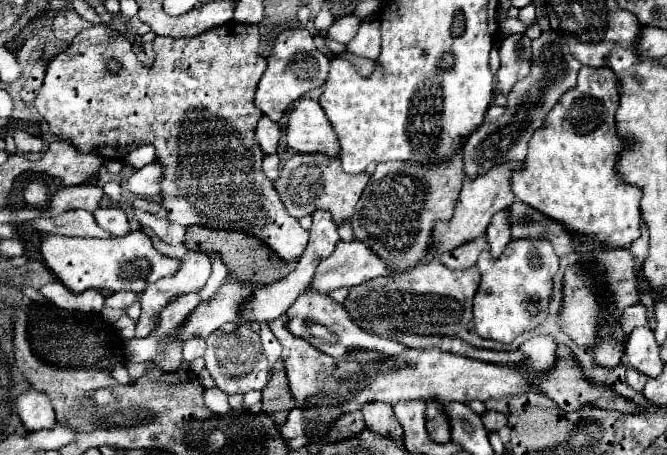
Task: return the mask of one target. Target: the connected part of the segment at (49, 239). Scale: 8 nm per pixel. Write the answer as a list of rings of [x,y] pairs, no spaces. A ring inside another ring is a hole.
[[[143,230],[129,232],[121,238],[71,238],[71,236],[53,236],[43,234],[41,242],[41,256],[51,272],[71,290],[71,292],[85,292],[89,288],[95,290],[131,290],[141,294],[147,284],[157,282],[159,278],[173,276],[181,268],[181,260],[163,256],[155,250],[149,234]]]

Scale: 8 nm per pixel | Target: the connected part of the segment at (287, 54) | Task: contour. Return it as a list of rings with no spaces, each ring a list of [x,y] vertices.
[[[293,28],[293,30],[283,30],[277,36],[275,48],[269,56],[269,66],[259,80],[257,94],[255,94],[255,106],[269,116],[273,122],[279,122],[291,102],[295,102],[299,96],[305,92],[319,88],[327,80],[327,68],[329,68],[329,58],[315,48],[313,36],[305,28]]]

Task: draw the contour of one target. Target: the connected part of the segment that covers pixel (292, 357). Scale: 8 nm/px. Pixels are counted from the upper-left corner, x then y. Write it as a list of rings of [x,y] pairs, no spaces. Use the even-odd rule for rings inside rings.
[[[277,318],[269,322],[269,326],[283,346],[291,394],[299,404],[307,404],[311,396],[315,396],[323,388],[325,378],[329,378],[337,362],[335,358],[321,354],[319,350],[309,346],[305,340],[289,334],[285,322],[287,318]]]

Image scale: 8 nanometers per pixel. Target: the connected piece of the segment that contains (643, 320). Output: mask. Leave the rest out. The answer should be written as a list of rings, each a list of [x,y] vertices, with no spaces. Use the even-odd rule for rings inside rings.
[[[645,304],[629,306],[621,316],[621,328],[625,334],[629,334],[633,328],[649,326],[649,308]]]

